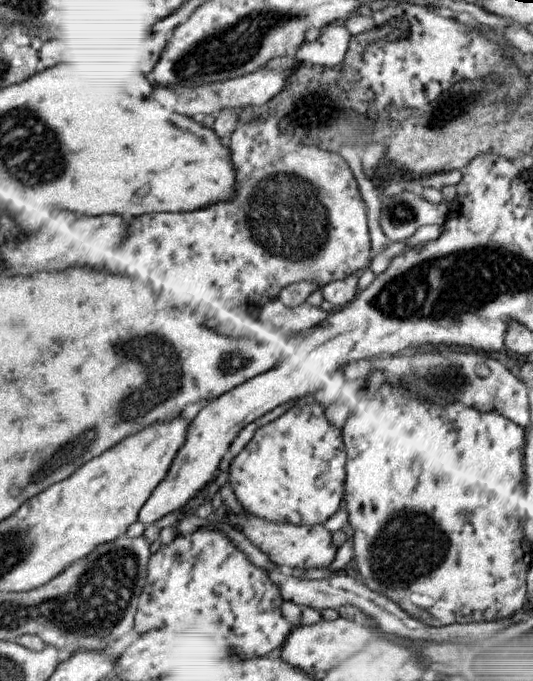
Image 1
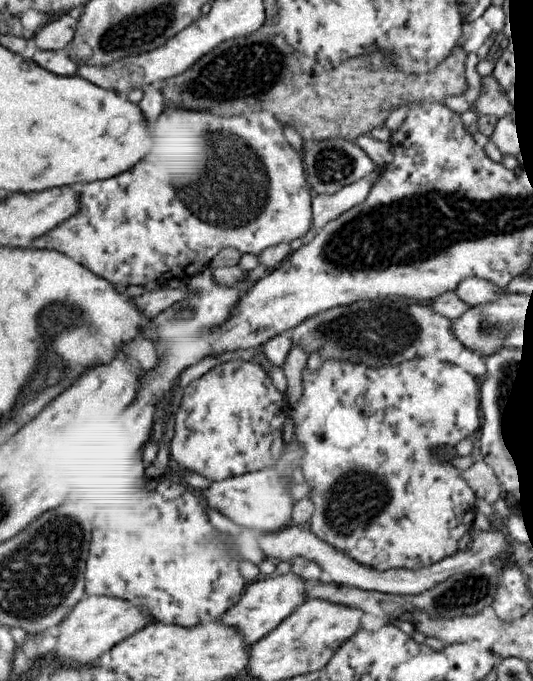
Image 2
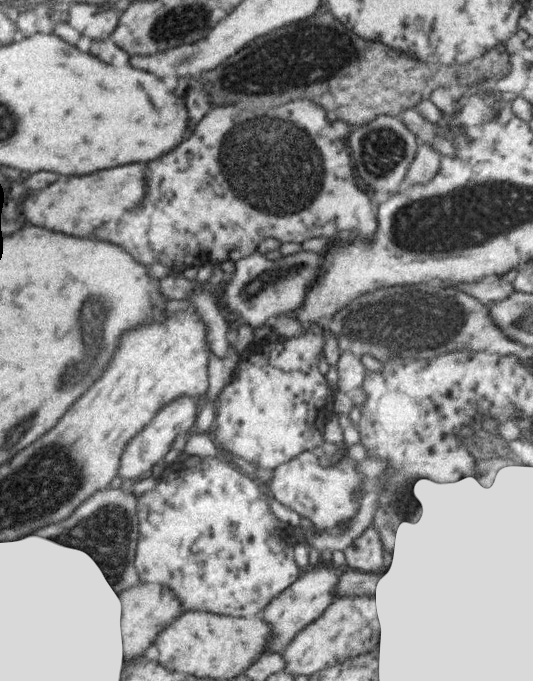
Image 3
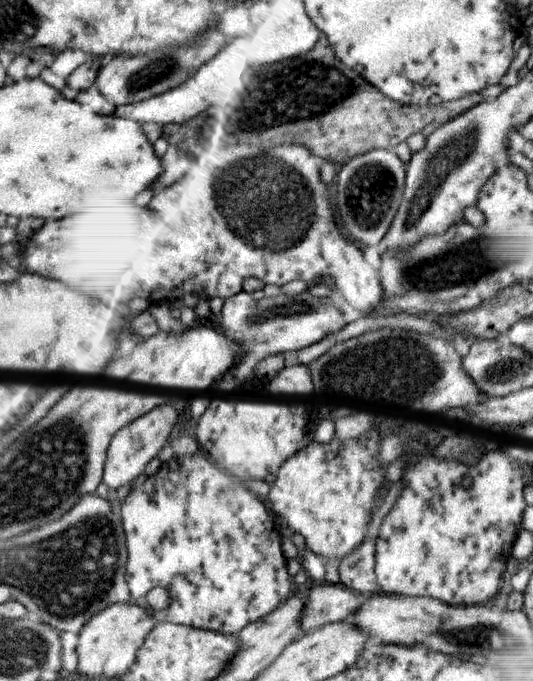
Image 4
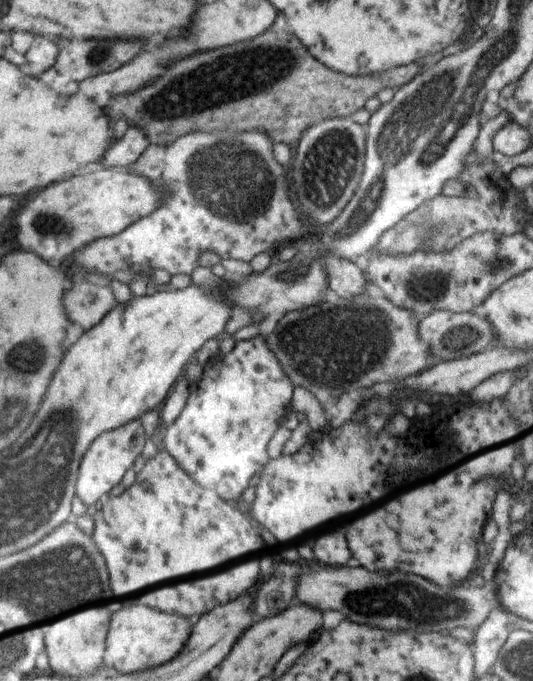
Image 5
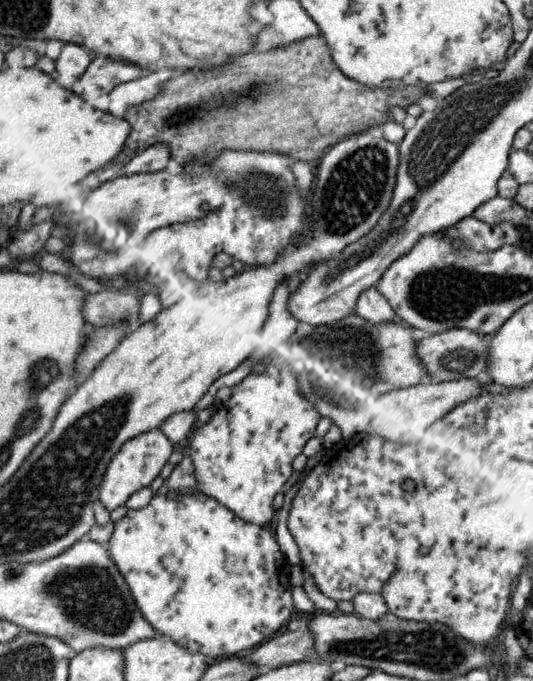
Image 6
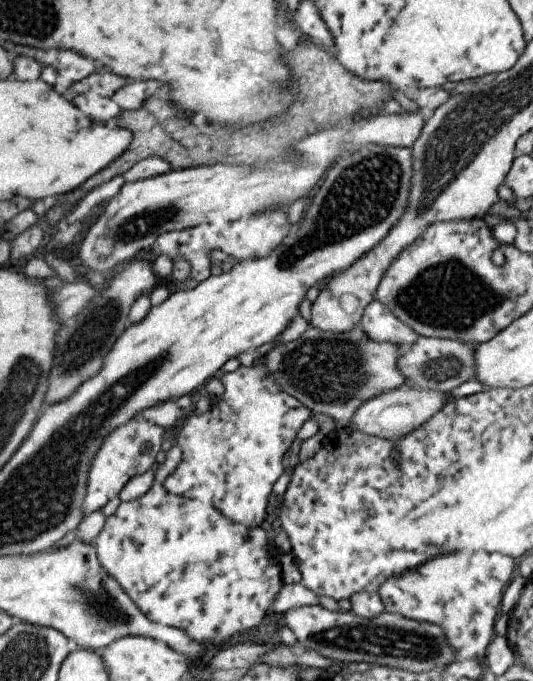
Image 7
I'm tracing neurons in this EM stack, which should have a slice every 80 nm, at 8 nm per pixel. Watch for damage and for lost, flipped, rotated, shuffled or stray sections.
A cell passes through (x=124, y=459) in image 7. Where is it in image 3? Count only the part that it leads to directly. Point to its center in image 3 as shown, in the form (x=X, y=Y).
(x=143, y=453)

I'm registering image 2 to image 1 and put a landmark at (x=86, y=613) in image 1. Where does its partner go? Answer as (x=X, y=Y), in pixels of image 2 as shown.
(x=34, y=584)

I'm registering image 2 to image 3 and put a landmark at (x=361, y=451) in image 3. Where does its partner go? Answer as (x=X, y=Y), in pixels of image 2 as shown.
(x=311, y=464)

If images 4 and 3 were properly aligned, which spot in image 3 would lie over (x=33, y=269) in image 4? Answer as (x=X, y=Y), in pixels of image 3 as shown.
(x=49, y=222)

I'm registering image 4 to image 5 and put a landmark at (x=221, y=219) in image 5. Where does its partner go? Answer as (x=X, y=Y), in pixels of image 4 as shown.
(x=255, y=241)

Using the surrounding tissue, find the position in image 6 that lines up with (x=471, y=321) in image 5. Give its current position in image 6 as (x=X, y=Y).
(x=490, y=339)

